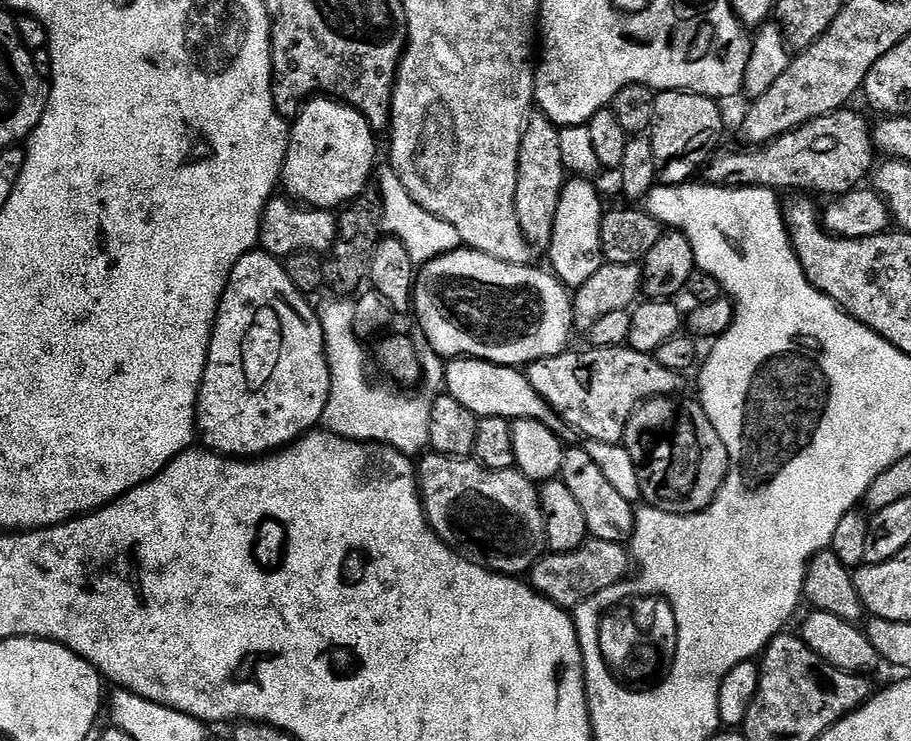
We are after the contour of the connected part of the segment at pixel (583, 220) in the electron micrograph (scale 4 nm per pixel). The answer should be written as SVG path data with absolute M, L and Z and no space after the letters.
M569 179L560 191L558 214L554 214L554 234L546 255L552 263L552 275L569 290L580 288L582 282L598 274L598 270L606 263L606 254L600 248L606 205L600 201L600 192L594 184L591 179Z

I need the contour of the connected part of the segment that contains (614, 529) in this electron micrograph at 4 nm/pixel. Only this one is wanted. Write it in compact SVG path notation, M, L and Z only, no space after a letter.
M584 446L565 447L559 479L564 481L566 490L570 490L570 494L574 494L575 500L578 501L582 515L586 518L591 539L623 545L631 541L632 531L636 528L636 508L632 502L618 494L606 475L602 474L602 470L590 458Z

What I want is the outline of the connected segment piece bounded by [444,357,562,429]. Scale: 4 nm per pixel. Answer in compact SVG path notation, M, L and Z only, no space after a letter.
M457 357L445 365L447 395L461 402L477 418L502 417L507 420L540 421L548 428L559 429L562 421L548 403L537 393L527 375L517 367L490 363L472 357Z

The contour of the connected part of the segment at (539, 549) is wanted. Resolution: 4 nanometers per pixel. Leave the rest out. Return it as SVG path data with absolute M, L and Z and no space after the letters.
M428 454L418 464L418 487L428 525L443 544L449 544L465 560L473 560L478 566L502 576L519 577L531 573L532 567L545 555L548 539L544 508L540 504L540 488L515 467L490 470L472 458Z

